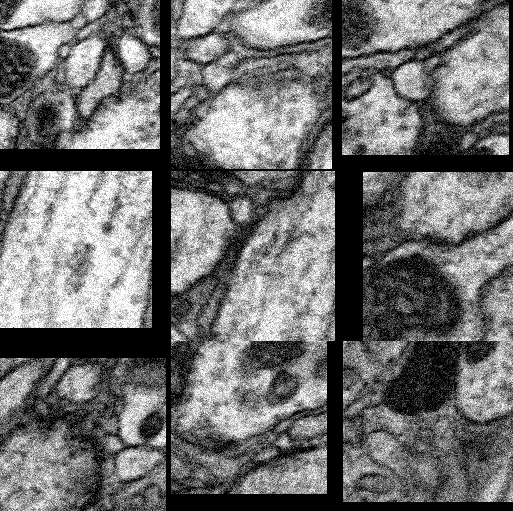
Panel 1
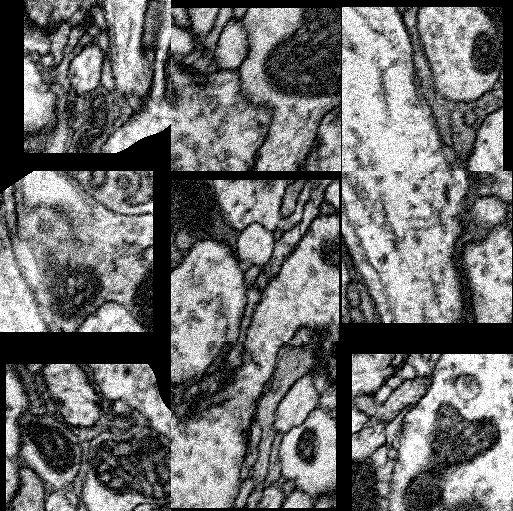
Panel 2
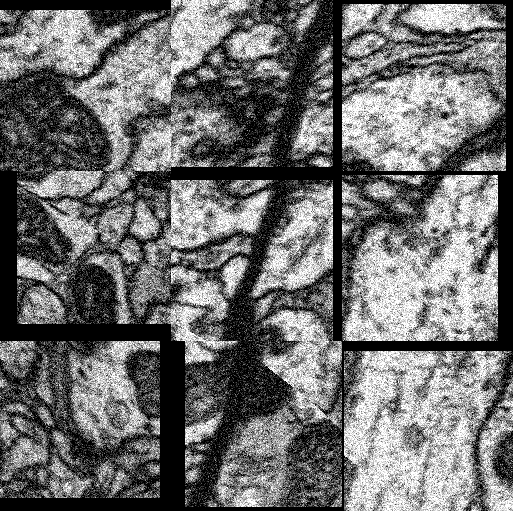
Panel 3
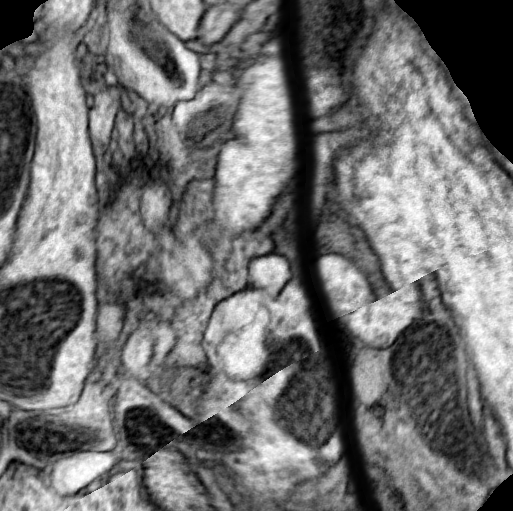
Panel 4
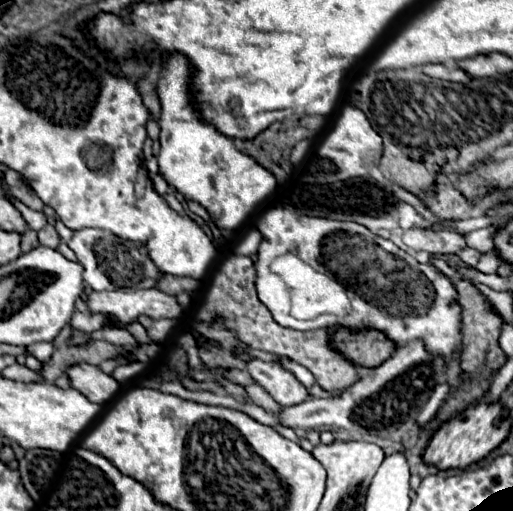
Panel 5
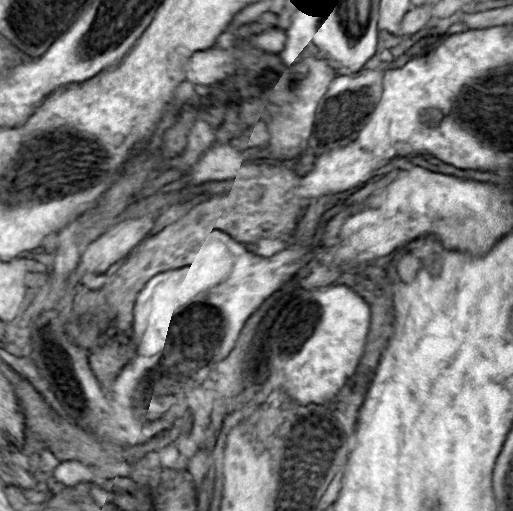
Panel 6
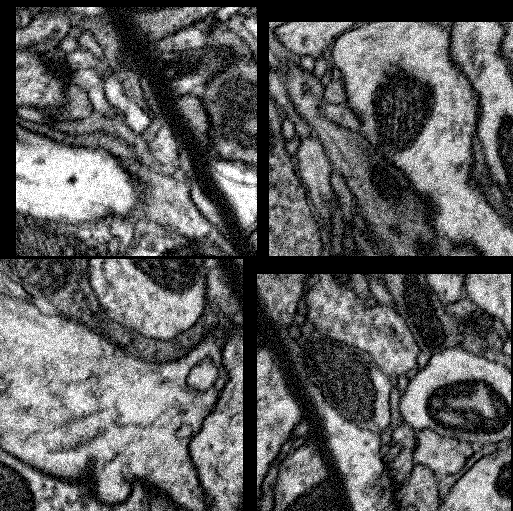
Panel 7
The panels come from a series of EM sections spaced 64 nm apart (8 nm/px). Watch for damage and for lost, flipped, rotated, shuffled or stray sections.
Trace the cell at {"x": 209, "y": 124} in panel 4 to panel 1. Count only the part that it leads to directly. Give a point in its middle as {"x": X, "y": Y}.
{"x": 131, "y": 463}

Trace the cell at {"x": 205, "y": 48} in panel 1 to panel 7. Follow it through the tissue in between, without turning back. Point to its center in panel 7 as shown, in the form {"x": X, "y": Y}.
{"x": 420, "y": 492}

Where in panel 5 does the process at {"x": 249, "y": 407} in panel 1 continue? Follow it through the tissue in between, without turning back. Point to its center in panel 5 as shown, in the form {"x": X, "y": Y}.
{"x": 390, "y": 290}

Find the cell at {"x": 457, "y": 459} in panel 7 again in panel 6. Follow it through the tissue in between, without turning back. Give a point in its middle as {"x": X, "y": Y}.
{"x": 394, "y": 2}

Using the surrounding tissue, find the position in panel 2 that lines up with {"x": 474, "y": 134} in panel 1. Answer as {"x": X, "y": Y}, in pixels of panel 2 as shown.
{"x": 180, "y": 241}

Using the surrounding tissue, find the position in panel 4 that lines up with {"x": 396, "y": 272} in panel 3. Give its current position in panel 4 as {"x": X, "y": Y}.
{"x": 378, "y": 173}

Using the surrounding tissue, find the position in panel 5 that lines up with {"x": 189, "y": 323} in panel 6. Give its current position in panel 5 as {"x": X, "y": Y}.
{"x": 342, "y": 268}

